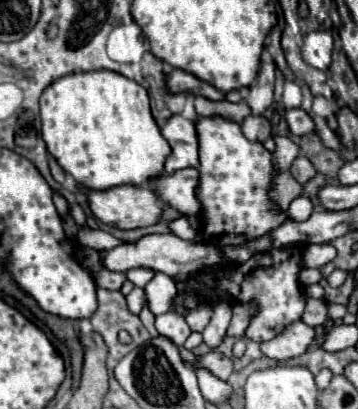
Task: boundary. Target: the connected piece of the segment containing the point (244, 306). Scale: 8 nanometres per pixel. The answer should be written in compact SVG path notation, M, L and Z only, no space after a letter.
M252 301L234 305L234 317L232 317L228 335L232 335L232 337L242 337L244 331L248 329L252 317L256 315L256 311L258 311L258 309L256 309L256 303L252 303Z

